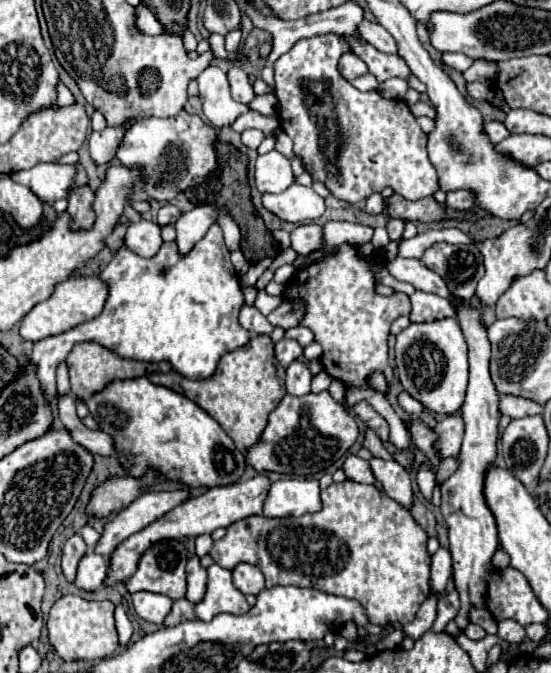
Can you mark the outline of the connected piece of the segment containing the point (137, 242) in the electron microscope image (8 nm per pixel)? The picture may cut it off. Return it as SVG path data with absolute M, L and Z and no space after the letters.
M139 220L137 224L131 224L125 234L125 244L139 256L151 258L161 248L161 228L155 222Z

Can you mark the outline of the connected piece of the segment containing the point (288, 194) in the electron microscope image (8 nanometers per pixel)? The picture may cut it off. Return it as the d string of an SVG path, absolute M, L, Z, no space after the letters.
M291 184L281 194L263 194L263 206L285 222L305 222L323 216L325 202L309 186Z

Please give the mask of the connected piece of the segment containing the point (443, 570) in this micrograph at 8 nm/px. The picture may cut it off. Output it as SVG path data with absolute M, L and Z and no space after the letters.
M439 548L431 560L431 590L443 596L449 576L451 576L451 554L449 550Z

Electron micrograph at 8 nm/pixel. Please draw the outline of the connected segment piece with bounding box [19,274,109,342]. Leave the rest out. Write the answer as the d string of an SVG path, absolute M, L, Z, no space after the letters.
M91 274L91 276L69 276L67 280L59 282L53 290L53 294L35 304L27 314L25 318L21 320L21 336L25 340L31 340L31 342L37 342L37 340L43 340L47 336L55 336L55 334L61 334L61 332L67 332L87 320L93 320L101 314L103 310L103 304L105 304L105 298L109 294L109 286L107 282L99 276L99 274Z

